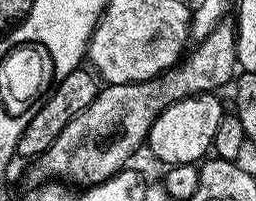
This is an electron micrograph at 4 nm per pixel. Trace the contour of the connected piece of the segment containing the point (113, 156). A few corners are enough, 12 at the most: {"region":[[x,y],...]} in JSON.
{"region":[[234,18],[160,79],[100,86],[30,164],[30,182],[94,185],[153,121],[236,78]]}

